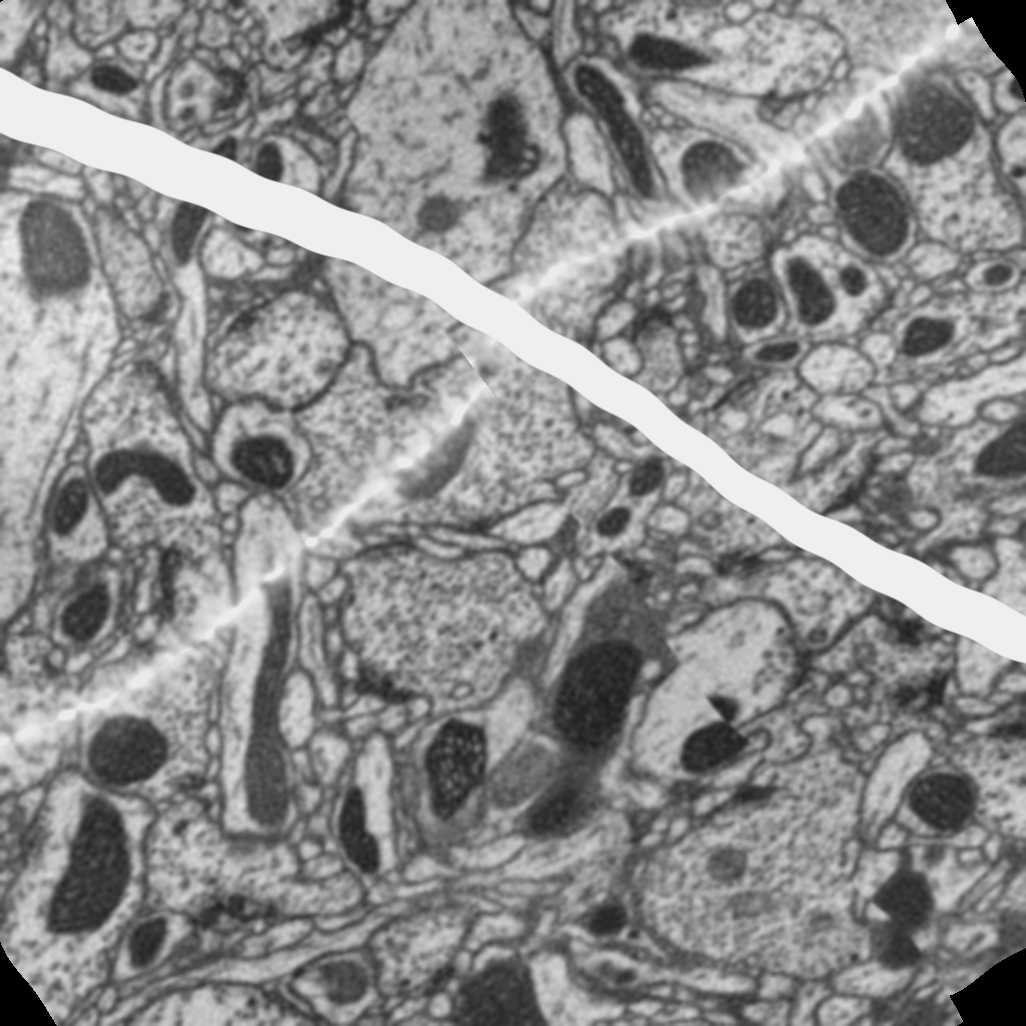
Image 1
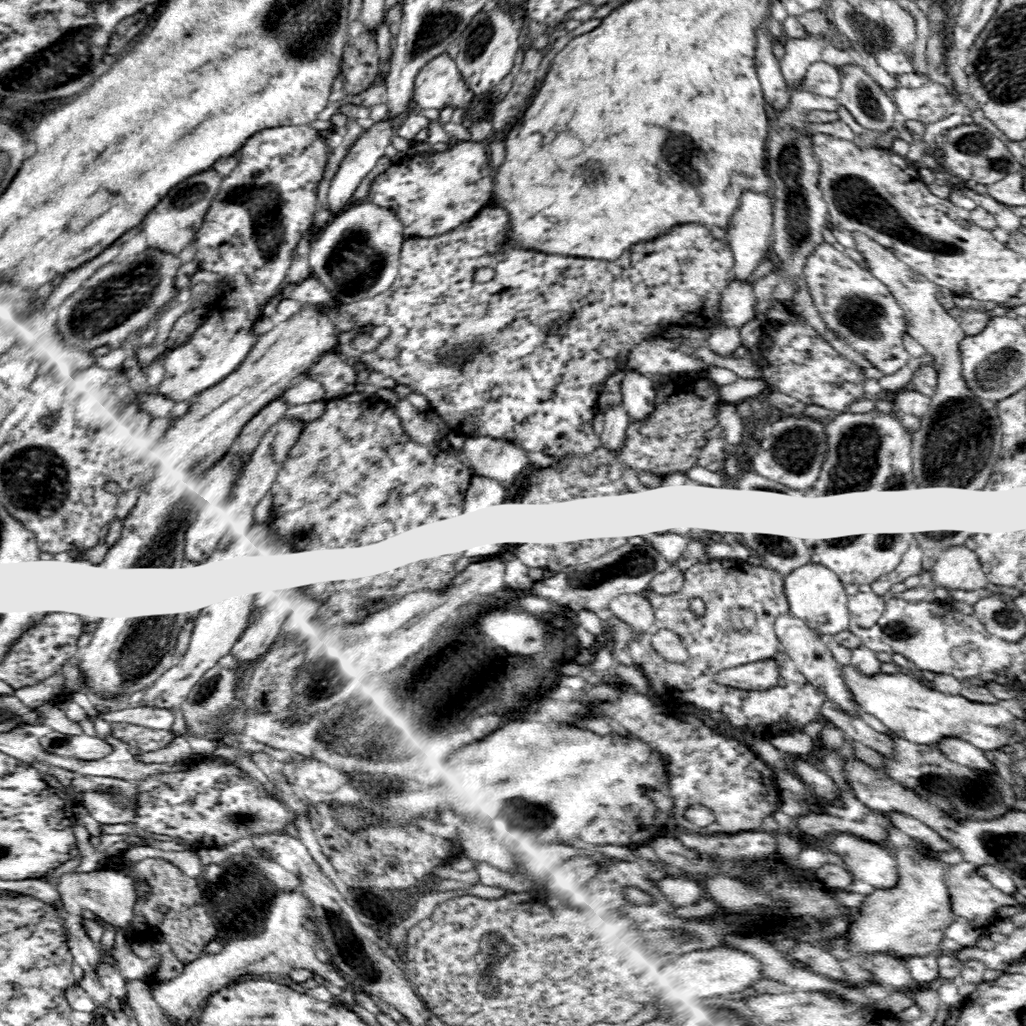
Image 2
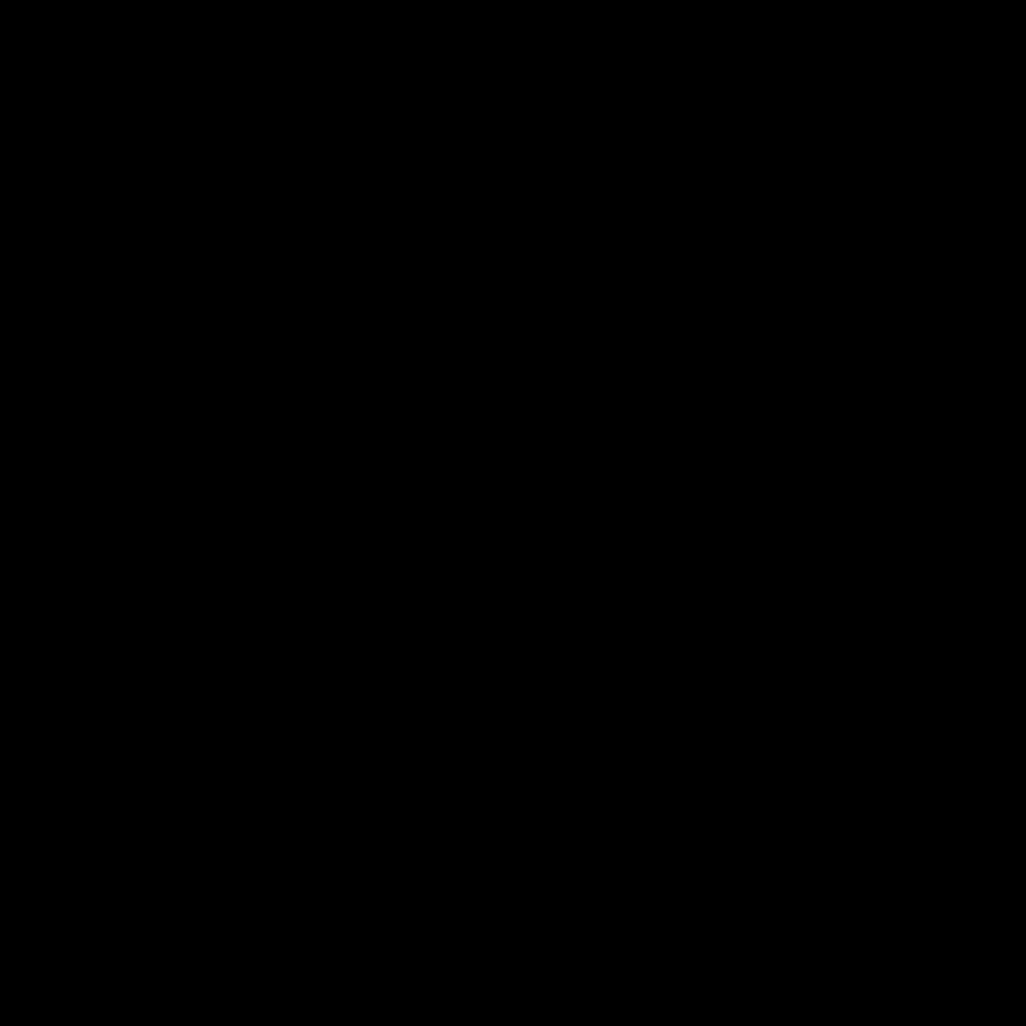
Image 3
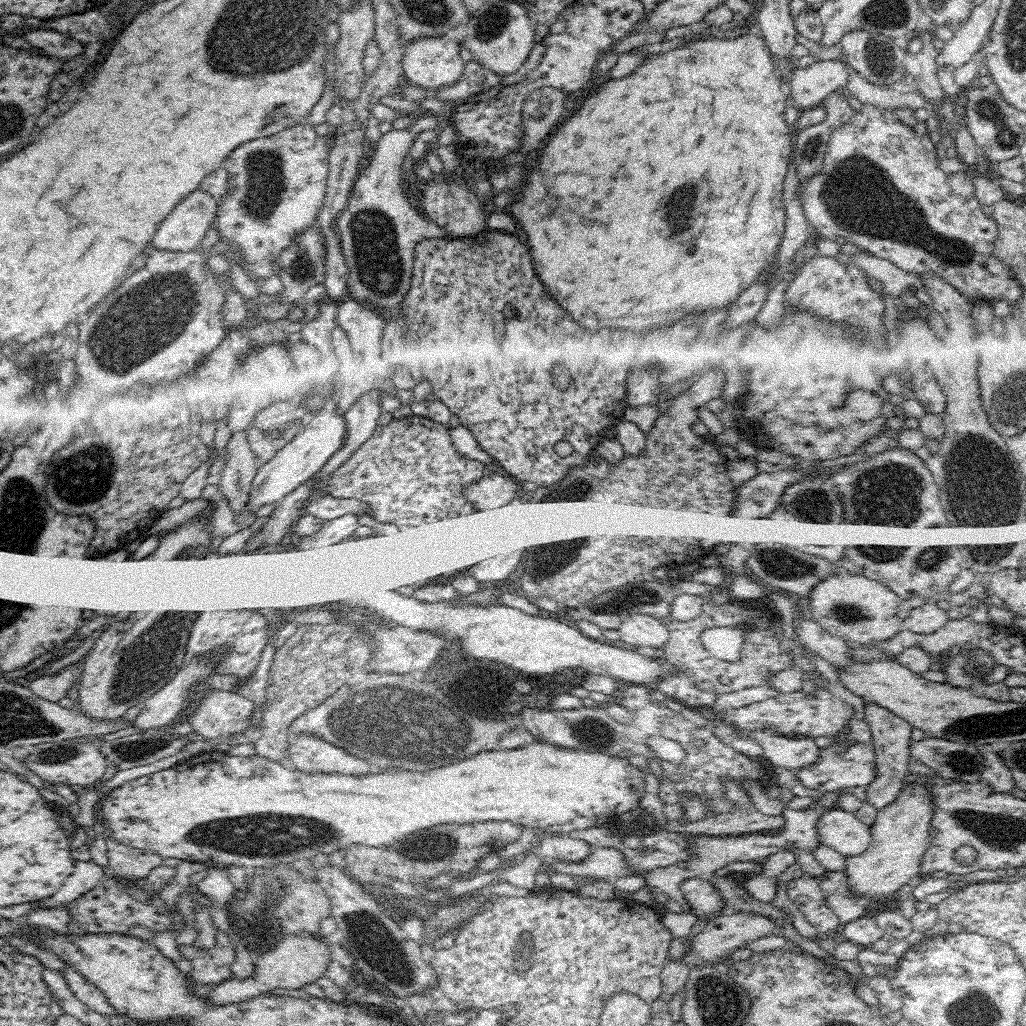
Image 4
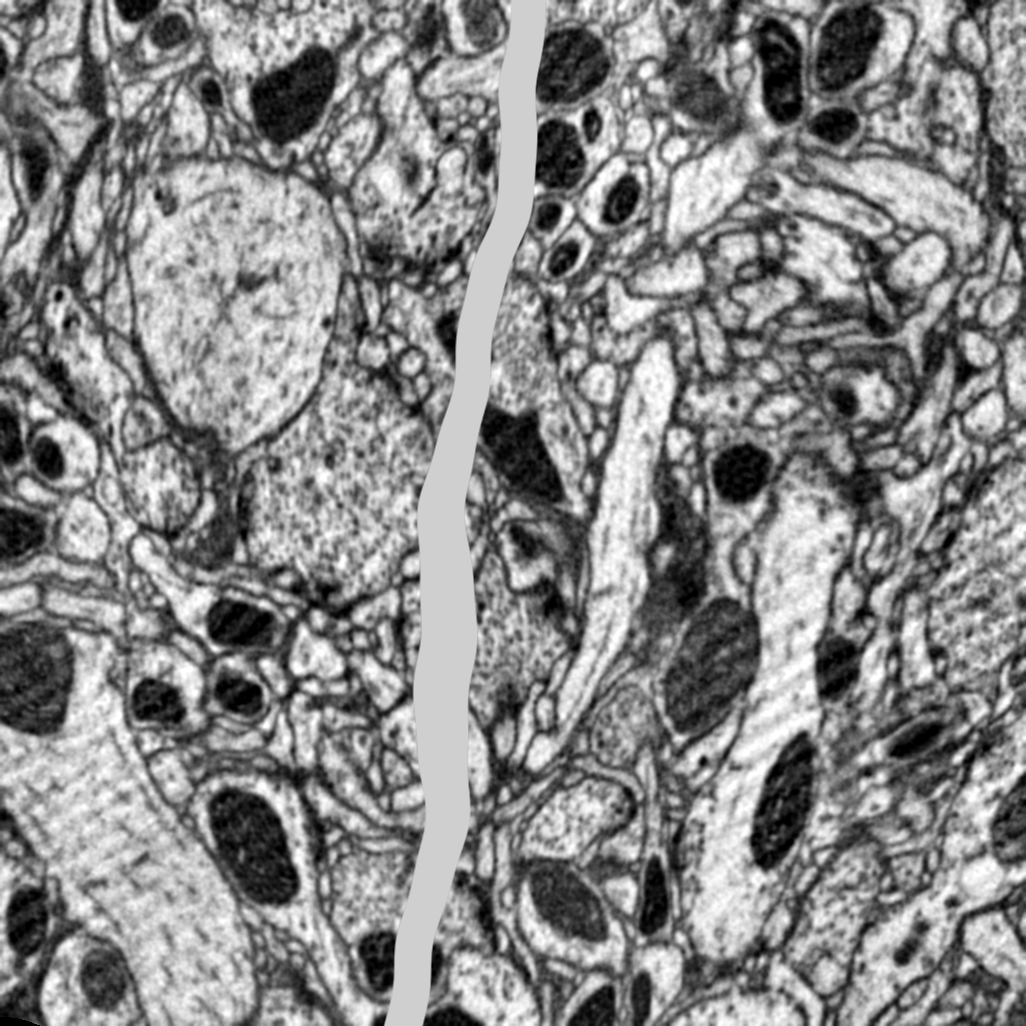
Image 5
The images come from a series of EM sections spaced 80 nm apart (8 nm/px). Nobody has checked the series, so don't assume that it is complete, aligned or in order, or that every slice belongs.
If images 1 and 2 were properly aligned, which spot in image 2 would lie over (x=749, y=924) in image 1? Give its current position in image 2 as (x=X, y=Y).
(x=479, y=1005)

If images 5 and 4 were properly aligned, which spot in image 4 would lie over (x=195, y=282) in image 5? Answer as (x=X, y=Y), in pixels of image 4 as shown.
(x=674, y=138)

